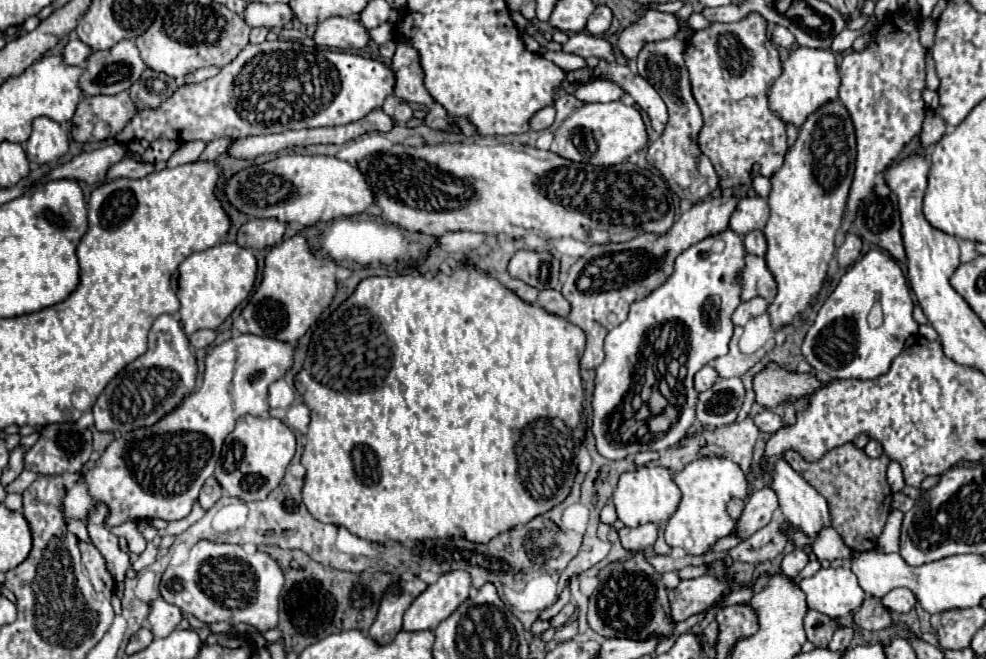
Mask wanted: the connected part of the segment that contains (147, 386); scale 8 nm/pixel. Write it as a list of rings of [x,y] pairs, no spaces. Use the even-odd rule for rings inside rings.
[[[172,314],[160,316],[150,328],[148,352],[130,362],[104,388],[94,404],[94,422],[100,432],[132,432],[138,428],[154,426],[164,416],[174,412],[186,396],[194,392],[198,364],[190,350],[188,336],[180,320]],[[140,366],[140,368],[138,368]]]

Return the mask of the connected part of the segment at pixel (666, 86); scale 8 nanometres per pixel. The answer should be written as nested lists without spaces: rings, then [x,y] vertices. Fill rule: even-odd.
[[[684,40],[646,42],[636,62],[638,62],[638,74],[656,88],[656,92],[666,102],[670,112],[670,120],[662,136],[656,142],[652,142],[648,148],[648,162],[662,172],[662,176],[668,180],[670,190],[678,194],[678,198],[698,202],[718,188],[718,178],[708,158],[704,158],[704,154],[700,154],[700,148],[696,146],[702,118],[700,118],[700,108],[696,106],[690,92],[690,78],[684,64],[684,52],[686,52]]]

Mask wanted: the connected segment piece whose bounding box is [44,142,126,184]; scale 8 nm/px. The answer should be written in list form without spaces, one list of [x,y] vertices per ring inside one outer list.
[[[110,142],[98,150],[72,158],[68,164],[54,166],[52,174],[48,174],[44,182],[68,178],[68,180],[78,180],[86,184],[102,184],[106,180],[108,168],[124,158],[126,158],[126,146],[120,142]]]

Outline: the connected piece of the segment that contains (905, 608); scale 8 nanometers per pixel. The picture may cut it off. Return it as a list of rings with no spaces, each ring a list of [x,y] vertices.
[[[896,588],[892,592],[888,592],[884,598],[882,598],[882,604],[888,608],[888,610],[894,610],[894,612],[910,612],[916,604],[916,596],[908,590],[908,588]]]

